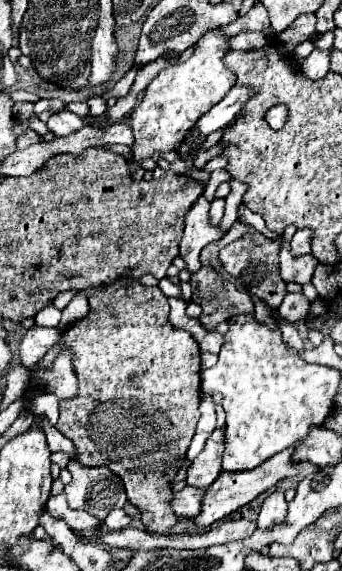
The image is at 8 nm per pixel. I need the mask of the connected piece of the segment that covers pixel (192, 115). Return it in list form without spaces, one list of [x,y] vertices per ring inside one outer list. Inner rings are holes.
[[[220,30],[206,32],[196,44],[194,54],[186,62],[164,68],[148,84],[142,104],[126,122],[136,138],[132,146],[134,160],[130,164],[138,166],[140,160],[150,158],[156,152],[176,150],[184,142],[186,132],[198,122],[198,118],[230,92],[230,88],[236,84],[236,74],[228,70],[222,62],[222,58],[230,52],[230,38],[232,36]]]

